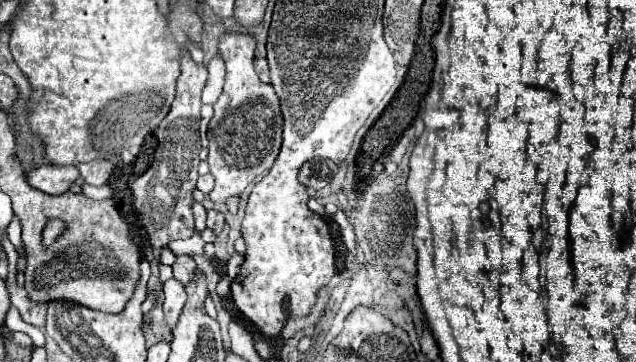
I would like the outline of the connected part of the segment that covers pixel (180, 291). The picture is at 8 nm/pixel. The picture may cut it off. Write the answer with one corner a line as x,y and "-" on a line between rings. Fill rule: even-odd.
168,279
164,281
164,315
170,327
174,327
178,323
178,317
182,313
182,307
186,303
186,291
184,285
176,279

